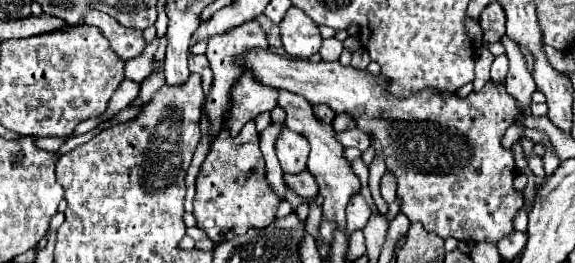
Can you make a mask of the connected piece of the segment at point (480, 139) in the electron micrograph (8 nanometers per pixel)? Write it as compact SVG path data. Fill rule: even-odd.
M249 49L237 57L237 63L251 71L261 85L297 93L313 105L325 103L335 113L353 115L357 127L371 135L377 153L385 157L387 169L395 173L401 211L411 223L421 223L443 239L455 237L457 241L477 243L499 241L513 231L513 217L523 205L523 195L513 189L517 175L513 153L503 149L501 139L519 109L503 85L487 83L467 99L419 93L419 97L399 101L387 93L385 77L343 67L339 61L311 63L281 57L269 49Z

